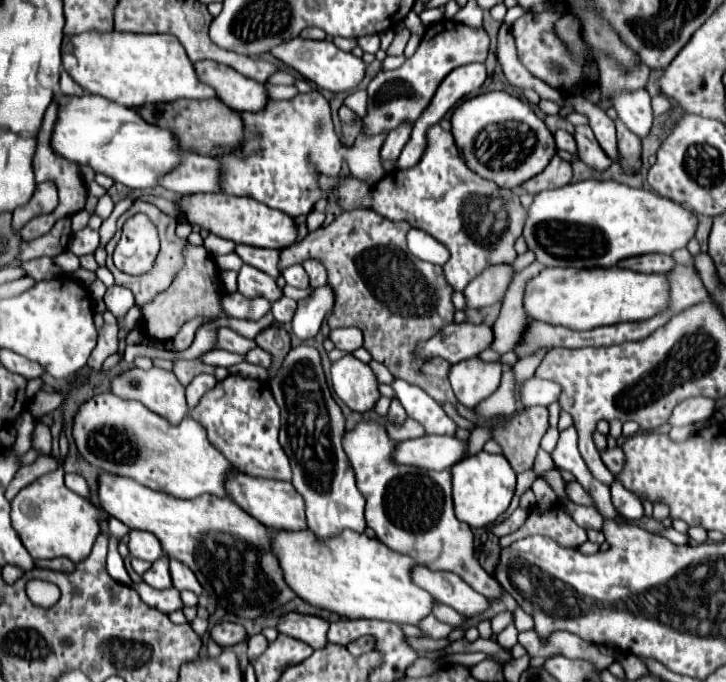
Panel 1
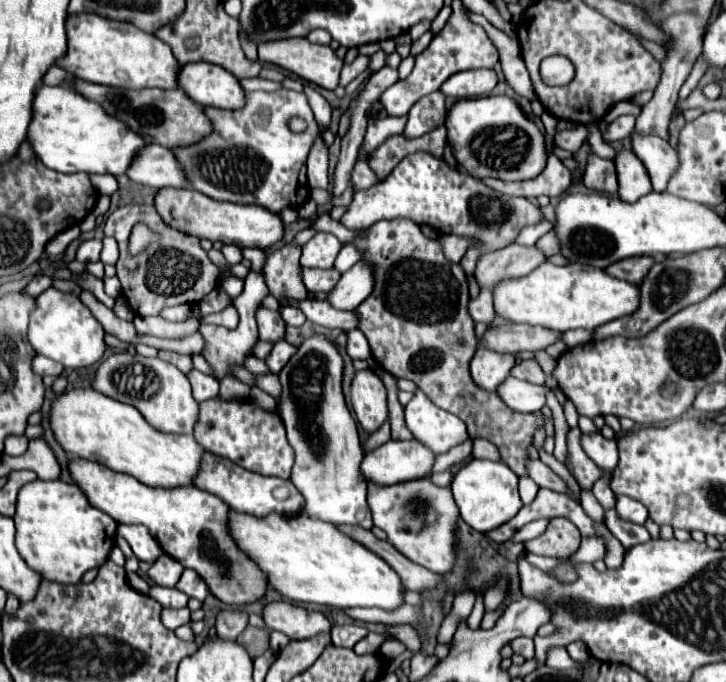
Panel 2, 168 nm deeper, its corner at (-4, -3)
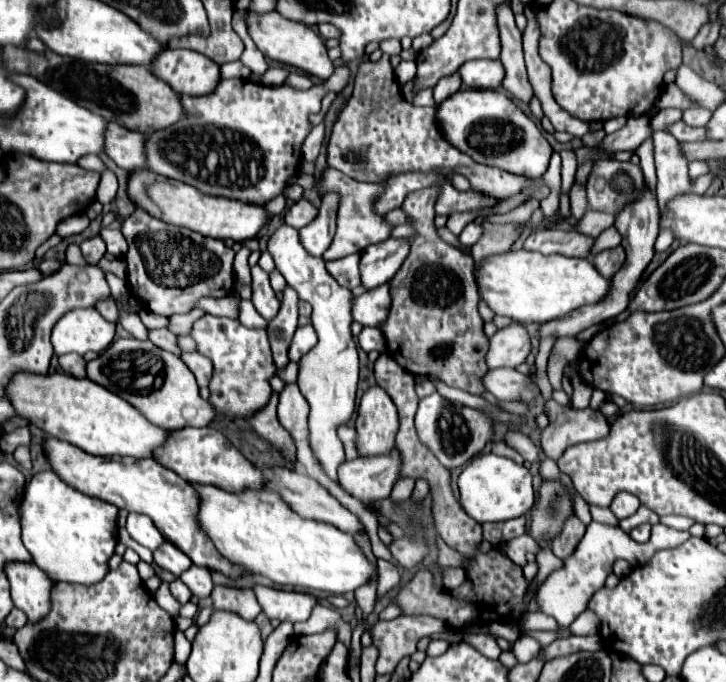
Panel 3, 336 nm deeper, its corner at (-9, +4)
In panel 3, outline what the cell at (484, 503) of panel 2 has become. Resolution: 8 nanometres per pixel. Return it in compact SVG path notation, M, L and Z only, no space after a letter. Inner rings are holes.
M480 453L462 469L458 477L458 491L460 491L462 509L478 523L488 523L488 521L496 523L496 521L522 517L530 511L534 503L530 471L524 465L514 463L512 459L494 453Z

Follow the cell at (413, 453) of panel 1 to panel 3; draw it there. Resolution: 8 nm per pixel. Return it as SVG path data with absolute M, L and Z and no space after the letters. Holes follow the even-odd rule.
M396 451L380 457L358 457L340 465L338 485L346 493L368 505L390 495L394 483L398 481L398 469L400 455Z

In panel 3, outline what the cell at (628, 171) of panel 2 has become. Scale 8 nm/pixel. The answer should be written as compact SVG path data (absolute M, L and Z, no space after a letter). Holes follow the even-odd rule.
M644 191L644 195L640 197L640 201L628 205L618 217L616 217L616 229L620 231L622 235L622 247L626 251L626 261L622 265L622 269L610 279L610 291L608 291L608 297L604 297L602 301L598 301L596 305L584 305L572 313L568 313L566 317L560 317L556 321L548 321L542 325L540 333L542 337L546 335L558 335L558 337L574 337L578 335L580 331L592 327L592 325L598 325L602 321L608 321L608 319L614 319L616 315L620 315L628 303L630 303L630 293L634 291L634 287L638 285L640 281L640 275L642 271L648 267L648 263L652 261L654 257L654 241L656 241L656 235L658 235L658 221L660 221L660 215L658 215L658 203L656 203L656 197L650 195L648 191Z

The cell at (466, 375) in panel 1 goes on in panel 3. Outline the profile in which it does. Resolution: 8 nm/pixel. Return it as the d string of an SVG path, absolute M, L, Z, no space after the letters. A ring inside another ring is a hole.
M510 323L490 339L490 351L486 355L488 367L516 367L524 363L530 349L532 345L526 327L520 323Z

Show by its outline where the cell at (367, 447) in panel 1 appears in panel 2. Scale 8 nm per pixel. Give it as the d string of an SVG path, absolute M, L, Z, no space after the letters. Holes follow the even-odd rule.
M431 478L409 480L393 486L369 482L367 504L373 514L373 524L385 530L391 544L395 544L395 548L399 548L399 552L403 552L409 560L415 560L415 564L437 574L453 570L459 544L459 510L449 486L441 488L433 484Z

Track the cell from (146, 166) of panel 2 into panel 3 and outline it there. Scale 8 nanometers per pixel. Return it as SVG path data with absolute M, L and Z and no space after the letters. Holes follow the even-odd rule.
M110 121L104 131L104 153L122 169L146 169L144 165L144 133L124 129Z

